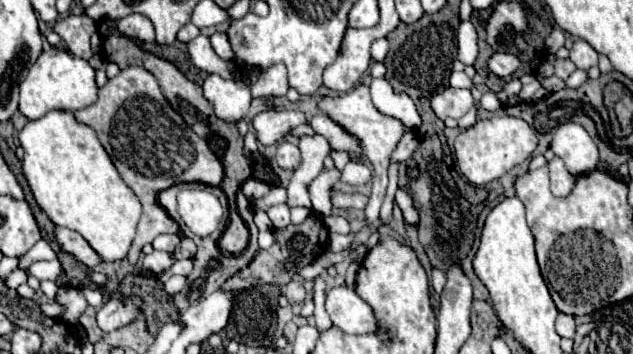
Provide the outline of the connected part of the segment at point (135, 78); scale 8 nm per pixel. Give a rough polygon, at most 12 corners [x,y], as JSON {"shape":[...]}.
{"shape":[[140,66],[76,110],[142,204],[132,252],[178,224],[180,182],[220,186],[208,142]]}

